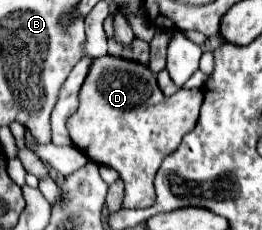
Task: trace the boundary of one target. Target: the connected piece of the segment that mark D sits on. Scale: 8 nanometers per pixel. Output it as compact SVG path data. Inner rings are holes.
M115 56L93 58L79 90L79 108L67 118L67 130L89 160L119 172L125 182L125 208L147 208L155 202L153 178L163 158L195 128L201 102L203 90L199 88L181 88L177 94L165 96L147 64Z

